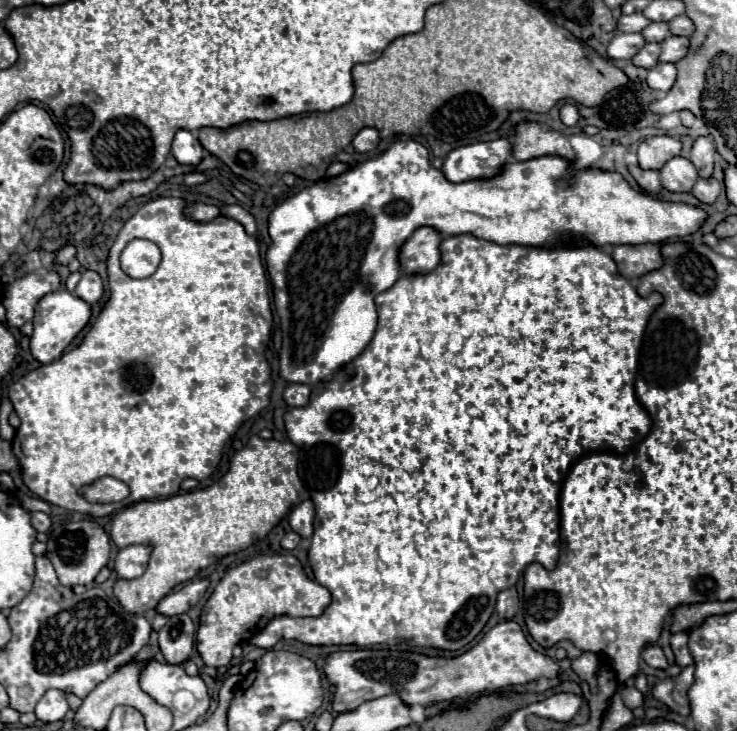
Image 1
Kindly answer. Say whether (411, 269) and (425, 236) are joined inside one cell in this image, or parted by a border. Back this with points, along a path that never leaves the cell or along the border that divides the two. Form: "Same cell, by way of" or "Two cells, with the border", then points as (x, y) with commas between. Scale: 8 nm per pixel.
Same cell, by way of (404, 261), (413, 246)

